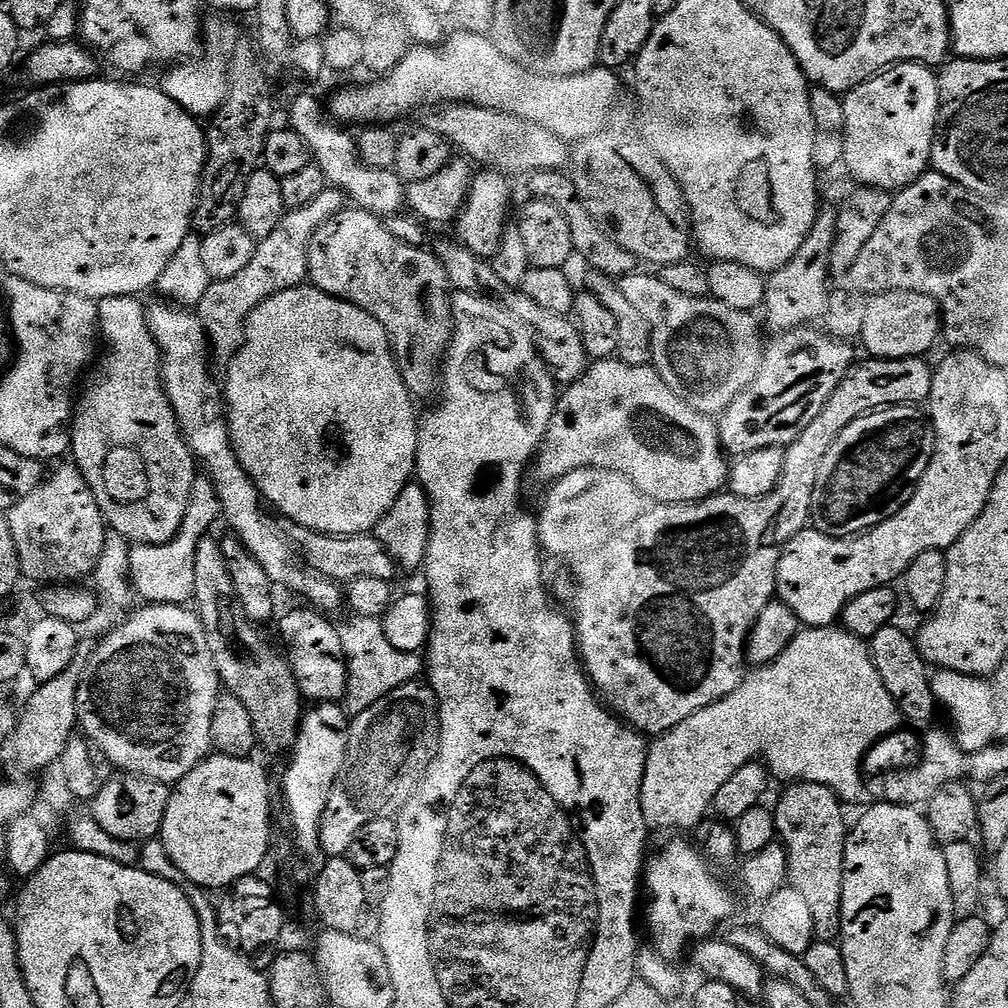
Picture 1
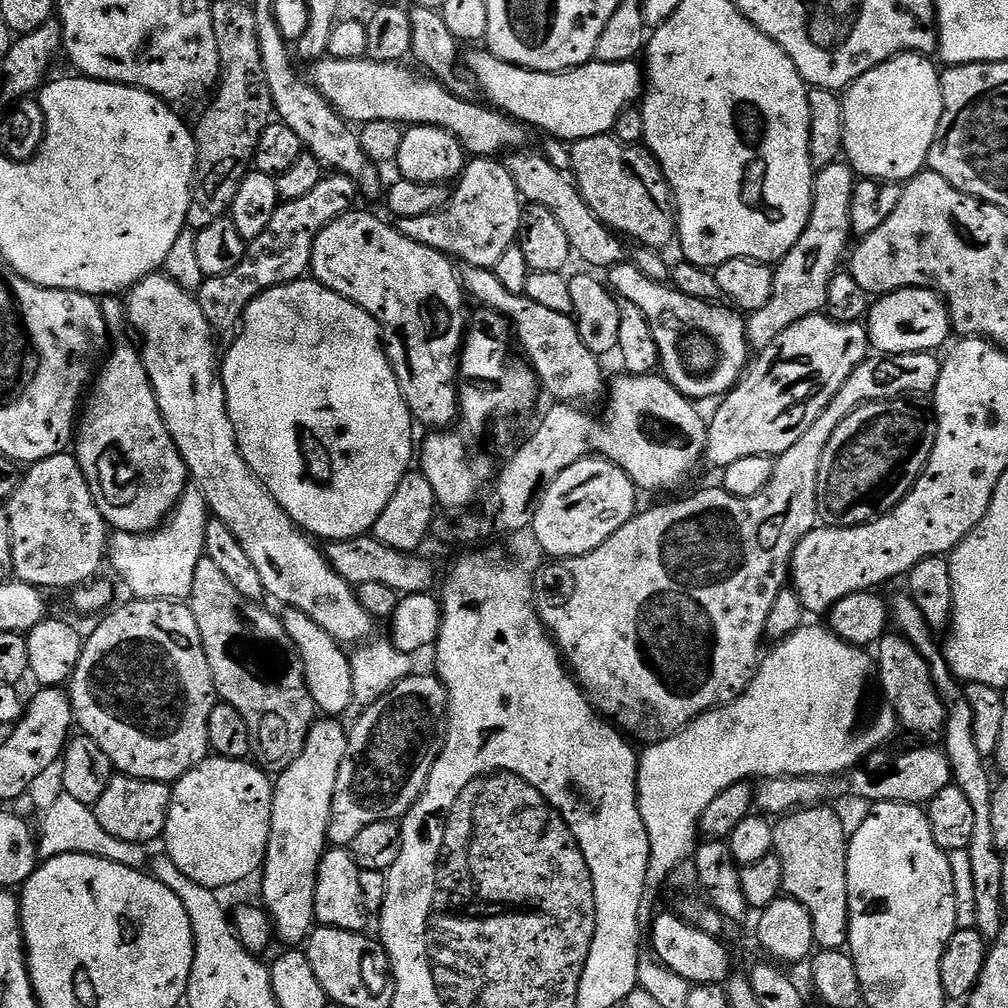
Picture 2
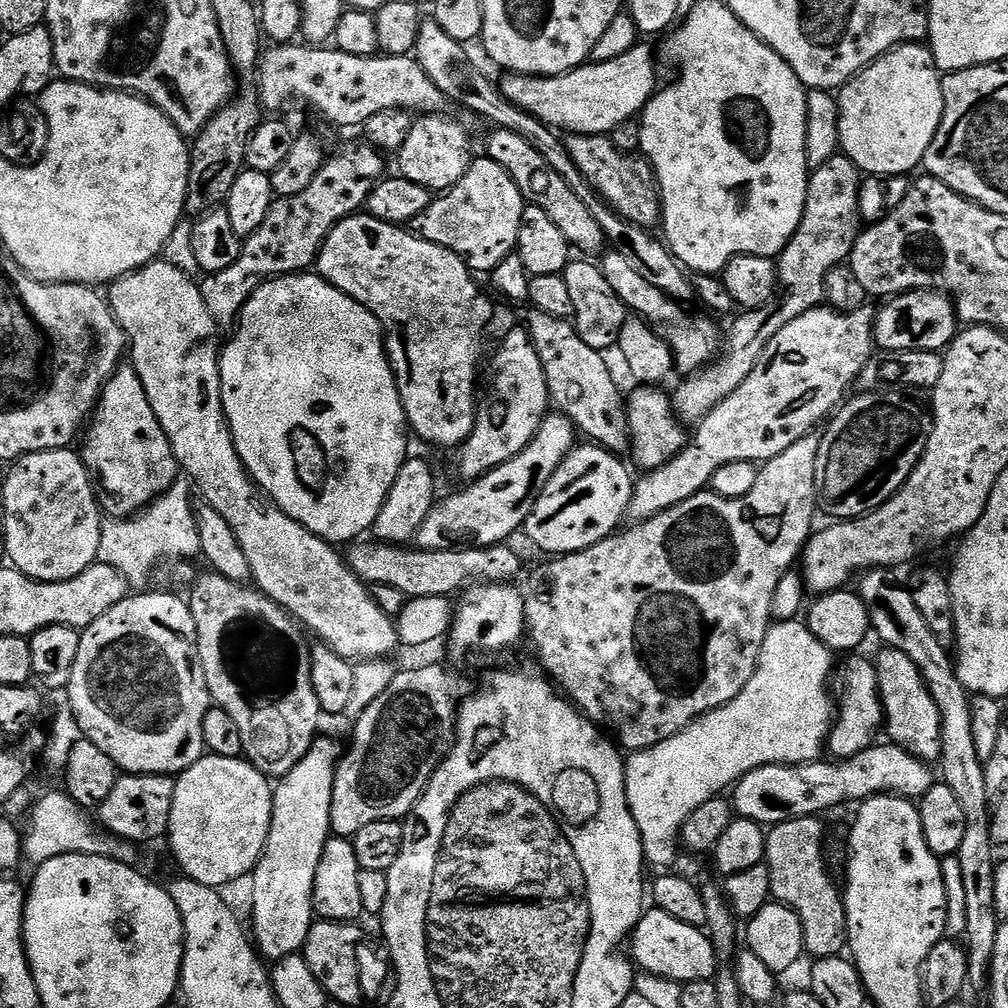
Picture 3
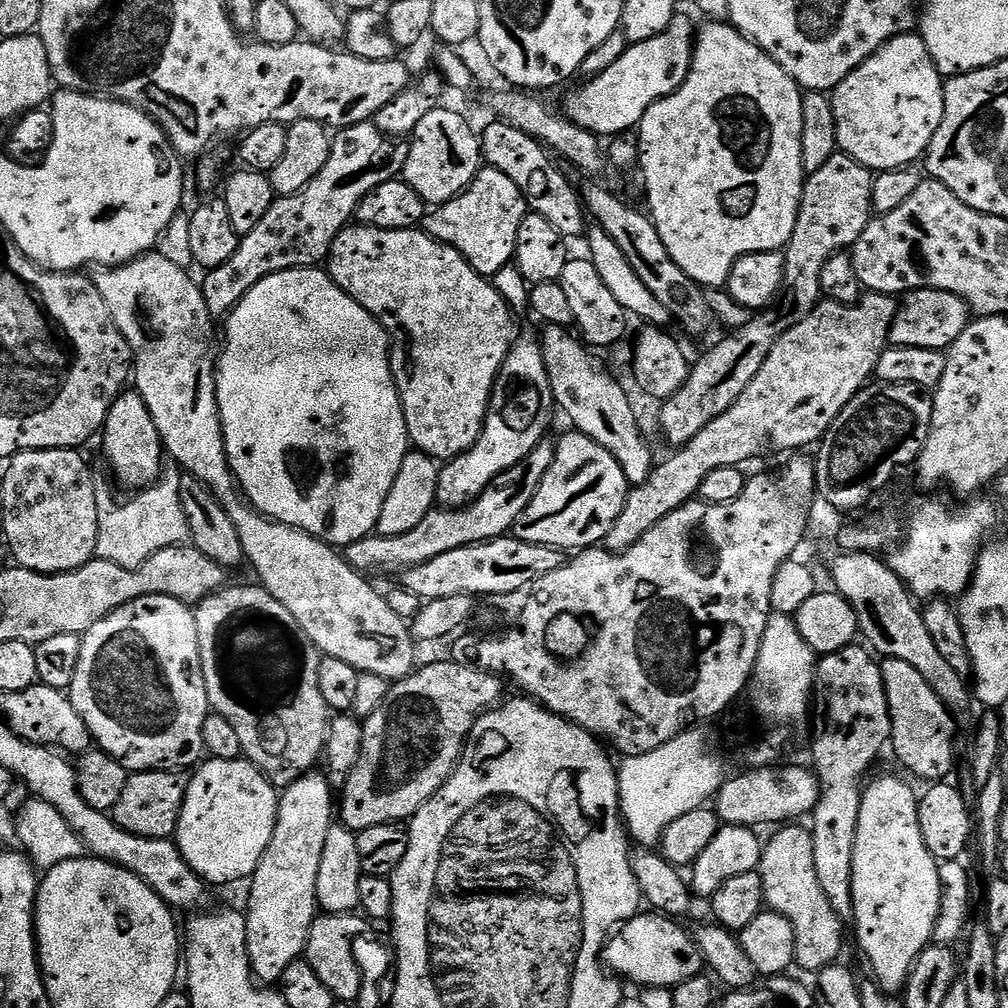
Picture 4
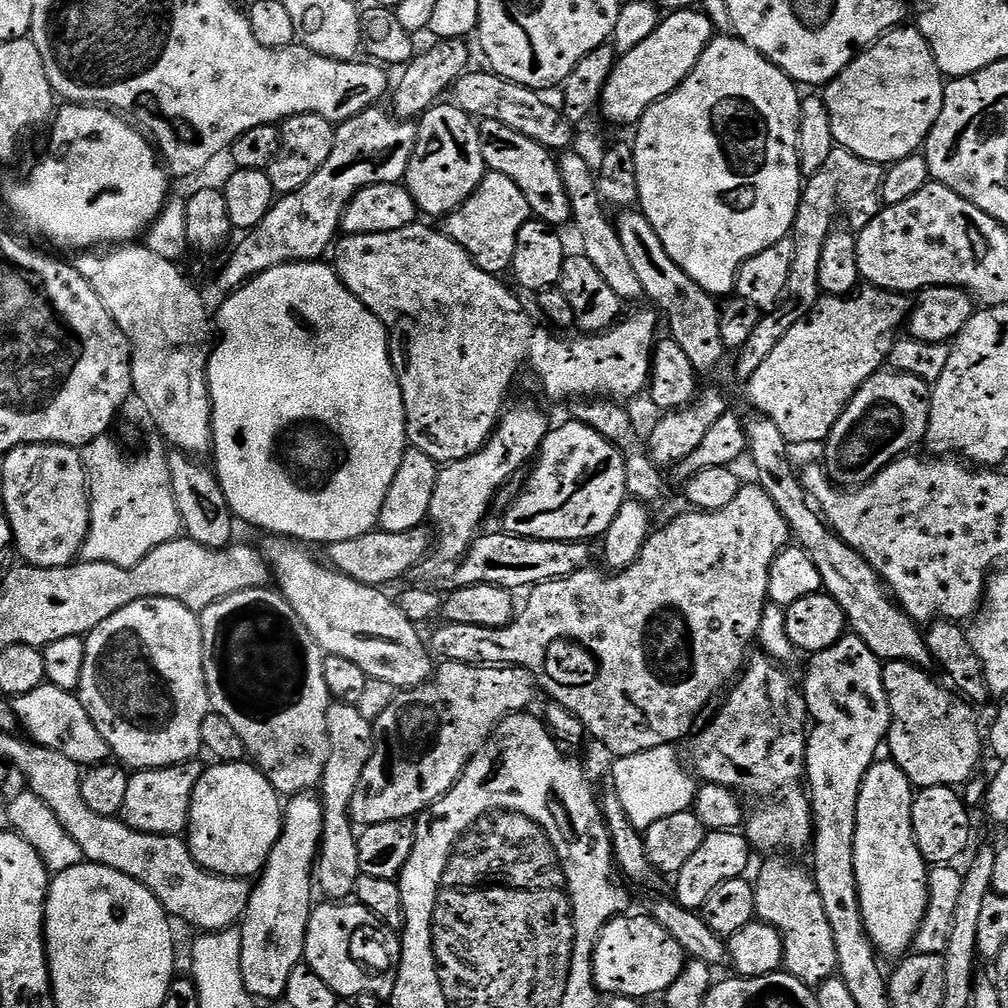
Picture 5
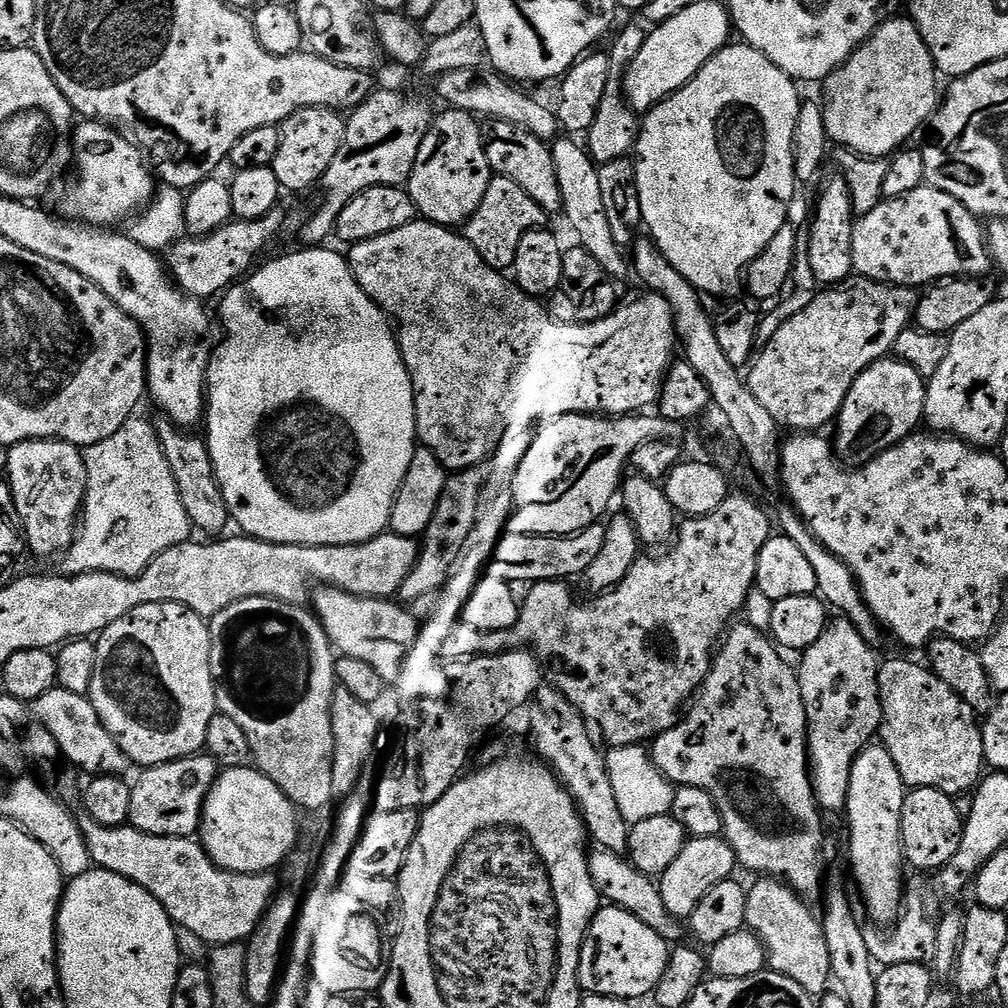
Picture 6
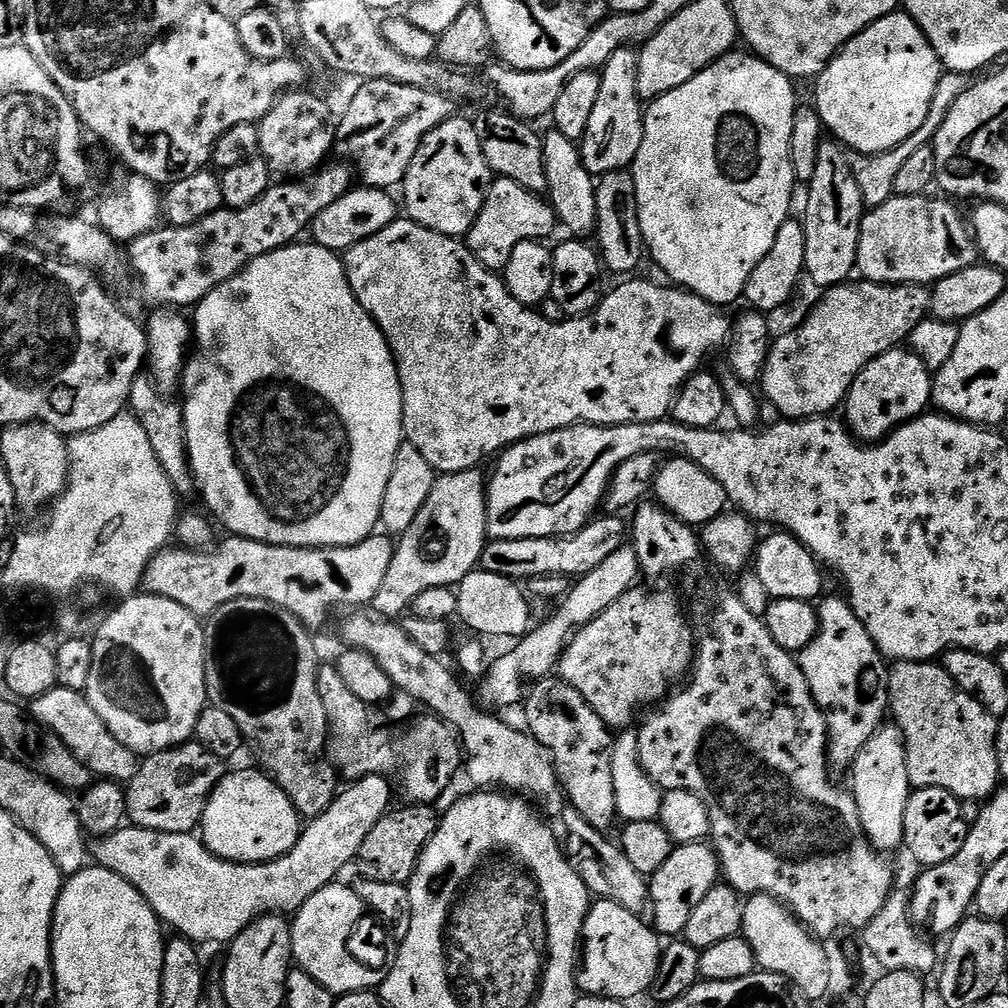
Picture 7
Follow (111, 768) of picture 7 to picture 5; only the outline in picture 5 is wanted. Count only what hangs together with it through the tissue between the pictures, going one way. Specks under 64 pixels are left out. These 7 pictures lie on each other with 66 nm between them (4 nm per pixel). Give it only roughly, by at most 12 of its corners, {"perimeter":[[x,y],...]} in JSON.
{"perimeter":[[76,692],[11,697],[17,725],[81,766],[109,759]]}

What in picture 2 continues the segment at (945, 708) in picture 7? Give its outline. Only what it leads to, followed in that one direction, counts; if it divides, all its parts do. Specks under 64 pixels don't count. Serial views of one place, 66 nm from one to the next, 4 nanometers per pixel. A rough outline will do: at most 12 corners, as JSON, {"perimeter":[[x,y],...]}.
{"perimeter":[[885,634],[874,651],[899,727],[939,737],[946,709],[919,650]]}

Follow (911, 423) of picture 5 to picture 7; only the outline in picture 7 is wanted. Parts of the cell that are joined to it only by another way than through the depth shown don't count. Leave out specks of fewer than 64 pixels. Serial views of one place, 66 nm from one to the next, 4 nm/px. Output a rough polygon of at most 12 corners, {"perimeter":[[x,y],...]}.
{"perimeter":[[907,347],[848,391],[847,427],[879,442],[925,415],[933,373]]}

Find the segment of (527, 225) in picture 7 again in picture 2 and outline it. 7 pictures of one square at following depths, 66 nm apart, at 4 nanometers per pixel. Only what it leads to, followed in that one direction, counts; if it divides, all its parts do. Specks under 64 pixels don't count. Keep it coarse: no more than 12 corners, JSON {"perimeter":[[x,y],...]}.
{"perimeter":[[469,159],[445,207],[410,242],[495,269],[520,235],[507,163]]}

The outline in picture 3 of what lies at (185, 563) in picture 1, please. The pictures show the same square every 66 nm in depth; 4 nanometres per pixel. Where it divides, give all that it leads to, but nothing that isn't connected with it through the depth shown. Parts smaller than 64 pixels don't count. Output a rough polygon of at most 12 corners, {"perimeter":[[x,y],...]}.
{"perimeter":[[194,485],[104,524],[97,561],[133,589],[200,556]]}

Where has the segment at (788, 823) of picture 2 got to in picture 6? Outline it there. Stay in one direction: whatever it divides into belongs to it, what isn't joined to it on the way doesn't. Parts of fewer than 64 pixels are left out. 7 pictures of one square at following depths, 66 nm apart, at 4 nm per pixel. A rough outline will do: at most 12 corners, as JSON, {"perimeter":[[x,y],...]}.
{"perimeter":[[779,878],[748,888],[767,967],[819,998],[833,983],[821,917]]}

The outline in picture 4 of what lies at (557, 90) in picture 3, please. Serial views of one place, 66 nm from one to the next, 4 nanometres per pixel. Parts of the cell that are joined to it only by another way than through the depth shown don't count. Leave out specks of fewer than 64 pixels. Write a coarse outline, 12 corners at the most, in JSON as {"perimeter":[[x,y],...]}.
{"perimeter":[[694,27],[628,48],[563,111],[597,137],[628,134],[692,68]]}

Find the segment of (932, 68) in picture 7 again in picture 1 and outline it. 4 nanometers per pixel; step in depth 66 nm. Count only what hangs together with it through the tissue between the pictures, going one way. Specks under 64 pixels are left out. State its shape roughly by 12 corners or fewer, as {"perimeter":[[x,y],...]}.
{"perimeter":[[896,64],[843,97],[843,167],[899,190],[929,171],[940,82]]}

